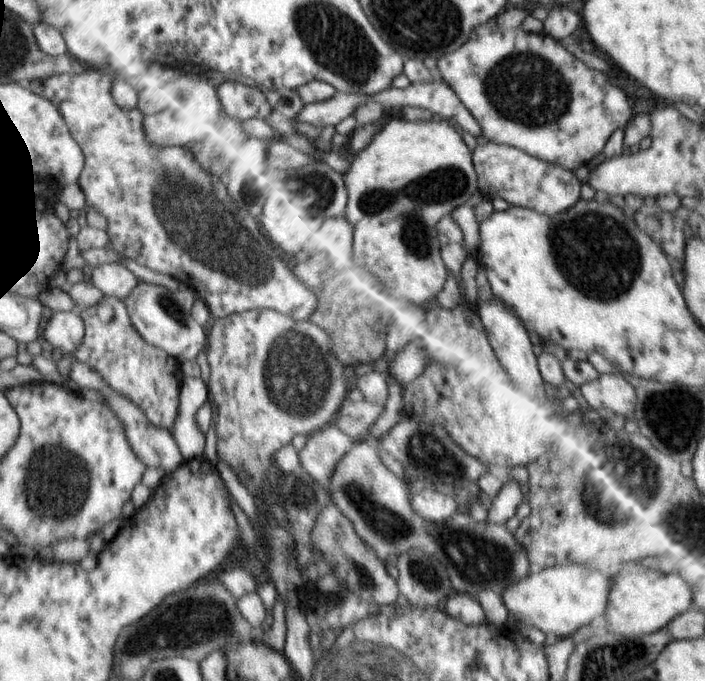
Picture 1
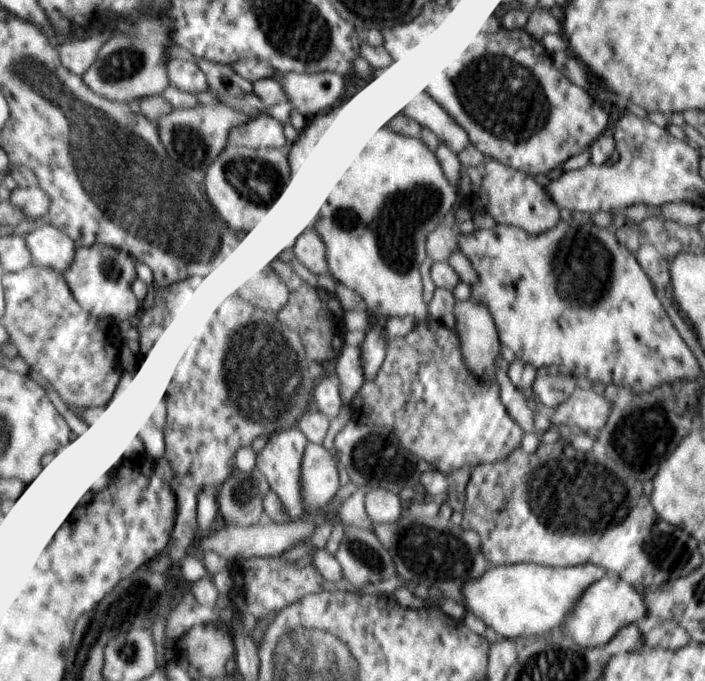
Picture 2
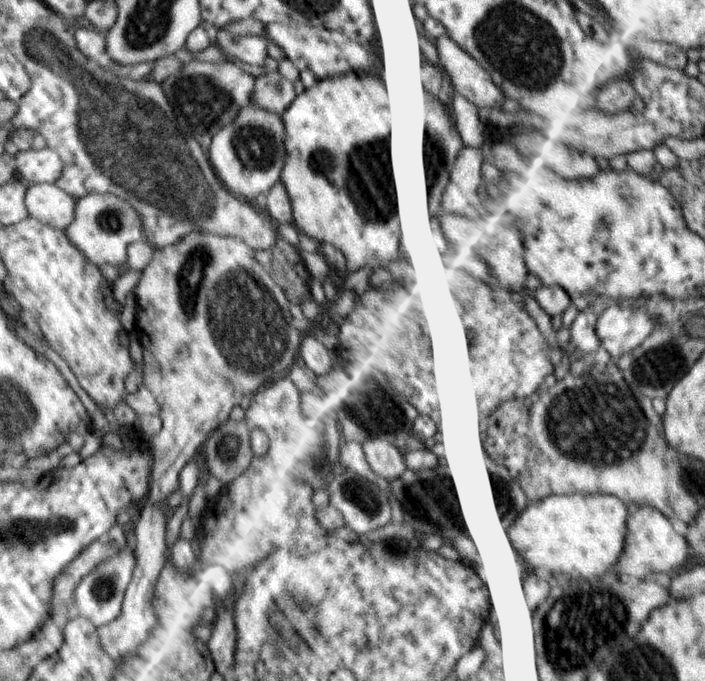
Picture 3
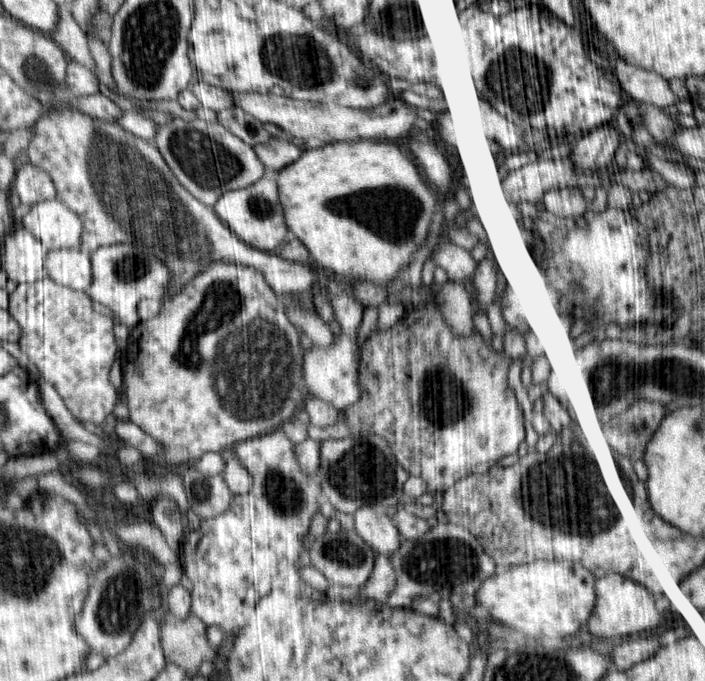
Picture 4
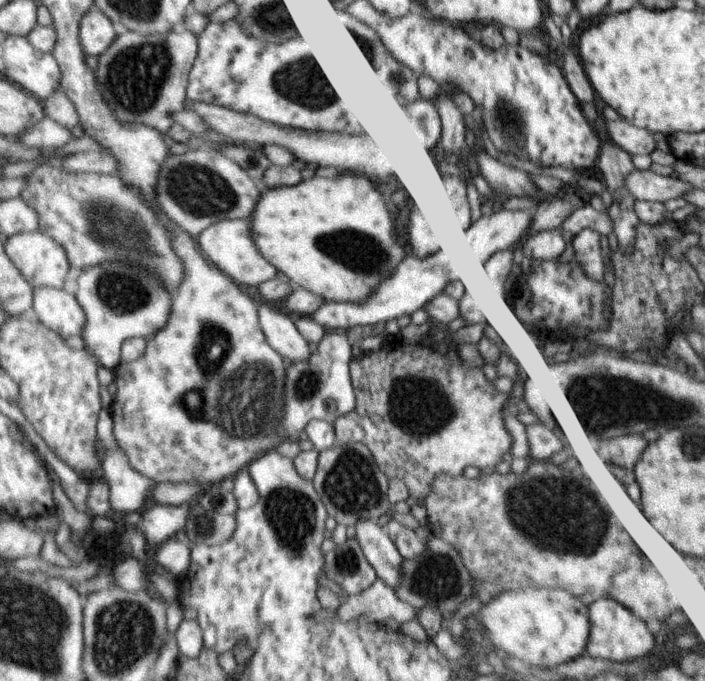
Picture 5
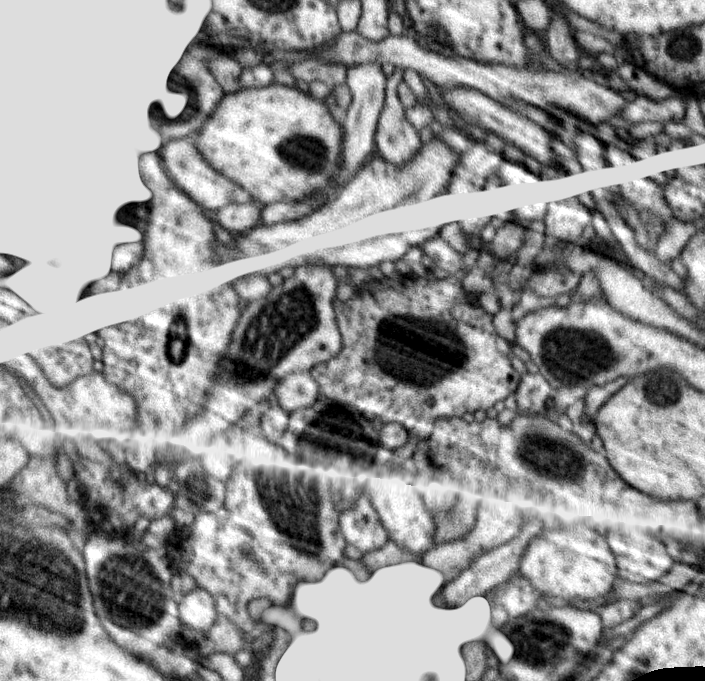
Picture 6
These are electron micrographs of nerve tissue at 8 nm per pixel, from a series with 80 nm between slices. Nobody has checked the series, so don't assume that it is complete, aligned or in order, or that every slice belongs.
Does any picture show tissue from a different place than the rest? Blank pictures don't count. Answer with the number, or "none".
none

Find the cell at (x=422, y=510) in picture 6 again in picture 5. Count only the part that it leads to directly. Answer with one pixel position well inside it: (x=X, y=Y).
(x=378, y=545)

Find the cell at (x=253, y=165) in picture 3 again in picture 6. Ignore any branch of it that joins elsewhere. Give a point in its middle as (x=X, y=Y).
(x=213, y=192)

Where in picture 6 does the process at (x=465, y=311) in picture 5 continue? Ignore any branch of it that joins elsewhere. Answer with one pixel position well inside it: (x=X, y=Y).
(x=467, y=182)

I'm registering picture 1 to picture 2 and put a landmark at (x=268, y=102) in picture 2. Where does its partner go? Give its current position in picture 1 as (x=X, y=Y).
(x=322, y=123)

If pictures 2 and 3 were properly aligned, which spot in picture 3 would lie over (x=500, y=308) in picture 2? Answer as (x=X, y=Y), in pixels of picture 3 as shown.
(x=526, y=250)

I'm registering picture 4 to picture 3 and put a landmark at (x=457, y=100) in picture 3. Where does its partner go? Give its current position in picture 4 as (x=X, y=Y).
(x=436, y=149)

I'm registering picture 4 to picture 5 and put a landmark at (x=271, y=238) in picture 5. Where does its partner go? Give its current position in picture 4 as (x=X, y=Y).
(x=282, y=205)

